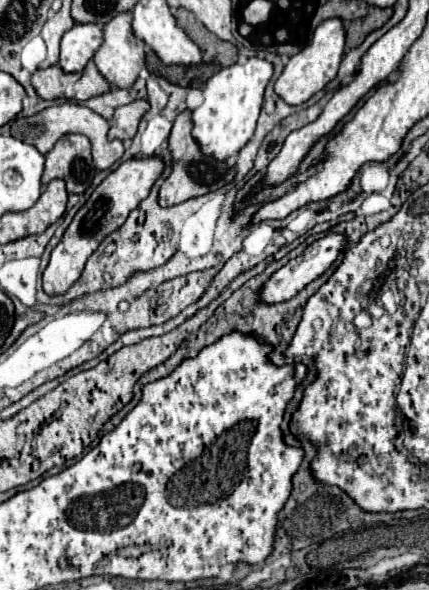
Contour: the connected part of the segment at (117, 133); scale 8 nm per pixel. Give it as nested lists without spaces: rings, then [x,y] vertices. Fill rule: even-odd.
[[[133,100],[131,104],[125,104],[125,106],[117,108],[115,116],[113,116],[111,130],[109,130],[109,140],[133,138],[137,134],[139,120],[143,118],[143,114],[147,110],[149,110],[149,102],[147,100]]]

